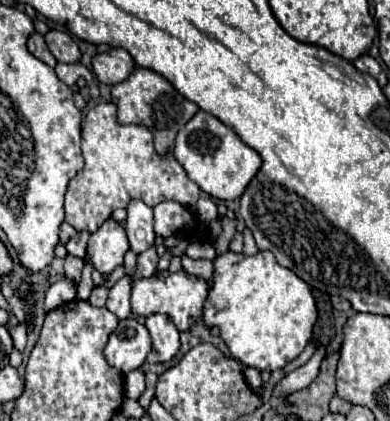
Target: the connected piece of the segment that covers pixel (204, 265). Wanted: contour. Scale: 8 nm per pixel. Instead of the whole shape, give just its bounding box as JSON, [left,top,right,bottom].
[182,256,212,280]

